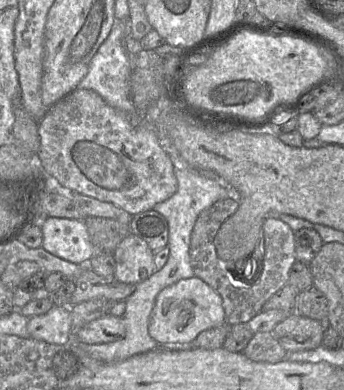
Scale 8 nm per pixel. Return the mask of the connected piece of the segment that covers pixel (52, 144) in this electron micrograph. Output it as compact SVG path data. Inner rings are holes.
M75 89L53 106L47 108L45 116L38 123L38 133L40 137L40 147L37 155L43 167L43 172L52 180L54 187L62 189L65 192L80 193L100 201L110 202L124 209L131 215L135 215L147 210L152 210L156 204L169 199L178 189L178 180L174 173L173 163L163 150L156 131L150 126L134 127L126 116L110 106L99 94L92 90Z

